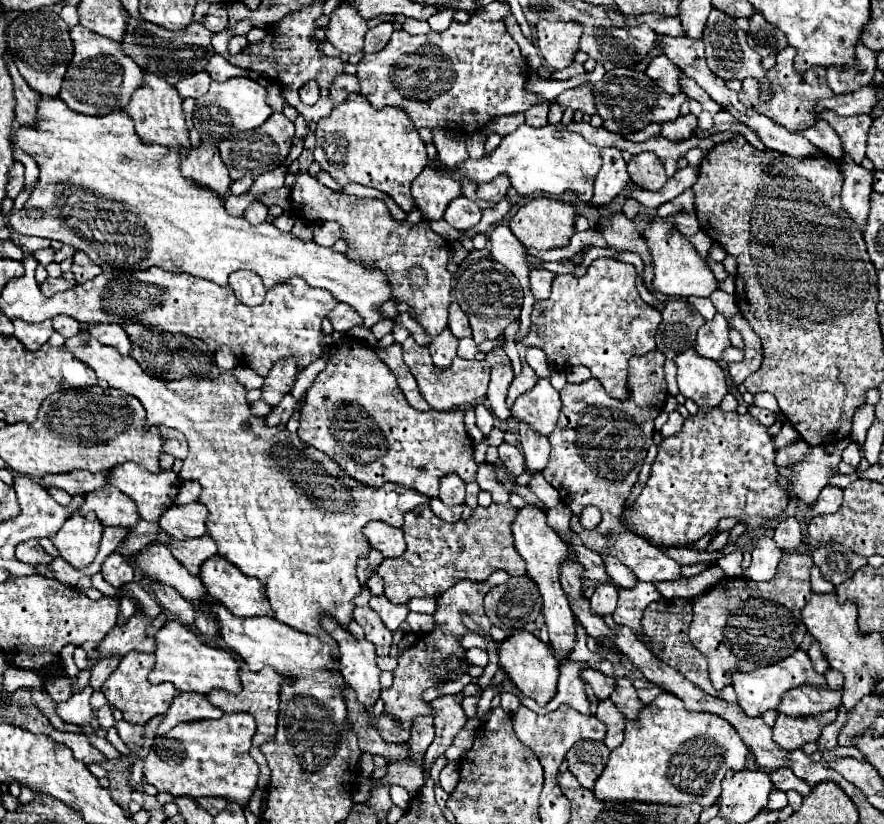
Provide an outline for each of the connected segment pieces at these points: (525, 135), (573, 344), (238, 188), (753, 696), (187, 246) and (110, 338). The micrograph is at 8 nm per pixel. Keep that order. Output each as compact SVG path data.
M562 123L546 125L546 127L530 127L520 125L514 133L506 135L500 147L492 155L484 155L482 159L468 159L460 163L460 167L448 171L460 183L470 179L474 183L488 183L500 173L510 175L512 187L522 195L562 195L566 191L578 195L582 203L592 199L594 191L594 177L598 175L602 165L600 149L588 143L584 137L570 133Z
M596 259L584 277L560 275L554 279L550 297L538 301L532 309L528 337L518 343L522 373L514 377L512 387L508 387L508 409L512 409L512 403L538 381L538 375L524 359L528 347L540 347L554 369L568 369L574 365L588 367L608 395L614 399L630 399L626 385L628 361L634 355L644 355L656 349L654 335L662 321L660 311L640 299L634 279L634 265L614 259Z
M246 175L246 177L242 177L242 179L238 179L238 181L232 183L230 193L232 193L232 195L238 195L238 197L240 197L240 195L246 195L246 193L252 189L252 183L254 183L254 179Z
M794 651L788 659L782 659L780 663L774 663L770 667L758 667L754 671L736 671L732 675L732 687L736 691L738 697L738 705L740 709L748 715L748 717L760 717L764 711L774 709L780 703L780 695L788 689L800 687L800 685L824 685L826 687L826 679L824 675L816 673L812 667L810 657L804 651Z
M42 97L42 101L38 103L38 129L32 129L32 127L16 127L14 129L14 143L22 151L26 151L28 155L32 155L36 159L38 167L40 167L38 185L32 191L30 199L26 201L24 209L20 209L18 213L10 213L8 215L8 227L14 229L20 235L36 235L36 237L46 237L46 239L62 241L64 245L72 245L76 251L84 251L96 265L100 265L104 269L106 267L114 267L114 269L128 269L128 271L146 271L150 267L160 267L160 269L172 271L172 273L184 273L186 271L190 275L196 275L196 277L202 277L202 279L210 279L210 281L214 281L218 285L228 285L230 273L240 271L240 269L250 269L250 271L254 271L254 273L258 273L262 277L266 289L272 289L278 283L286 283L288 279L292 279L296 275L296 277L304 279L310 287L322 287L322 289L330 291L332 297L336 297L336 301L348 303L362 317L362 321L364 321L366 327L372 327L372 325L376 325L378 321L384 319L384 315L380 313L380 307L392 295L392 289L390 289L390 283L386 281L384 271L366 269L362 263L348 259L344 253L336 253L332 247L320 247L314 241L296 239L290 233L284 233L284 231L276 229L274 223L264 221L264 223L260 223L260 225L254 227L244 217L232 217L232 215L228 215L226 209L224 209L224 201L218 195L212 195L212 191L208 191L204 187L196 187L196 183L192 183L192 179L184 179L184 175L180 171L180 155L176 155L176 151L168 151L168 147L156 147L156 143L154 145L140 143L140 137L134 131L134 123L132 123L132 119L124 111L114 111L114 113L110 113L106 117L90 117L90 115L82 115L82 113L76 113L76 111L68 109L66 103L60 101L60 99Z
M98 323L96 327L88 327L86 329L94 339L98 339L102 345L110 345L114 349L118 349L122 355L130 353L130 339L124 333L124 329L120 325L114 323Z

